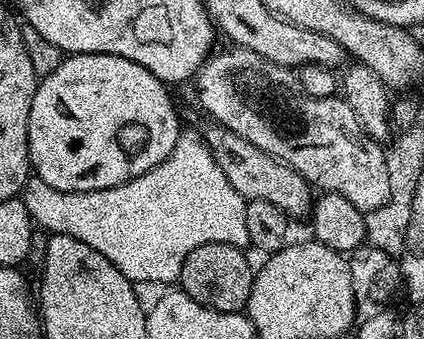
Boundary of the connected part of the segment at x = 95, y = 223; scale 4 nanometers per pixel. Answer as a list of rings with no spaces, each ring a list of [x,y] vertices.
[[[181,132],[174,151],[162,163],[158,163],[150,171],[122,183],[118,187],[99,189],[98,191],[58,191],[50,187],[50,183],[42,183],[35,175],[29,176],[22,199],[44,199],[43,228],[49,234],[61,233],[74,239],[82,239],[82,243],[94,247],[126,279],[133,283],[153,281],[156,285],[168,285],[179,282],[182,263],[194,247],[202,247],[202,243],[226,243],[227,245],[248,245],[246,235],[246,202],[243,197],[230,187],[230,179],[222,175],[222,167],[214,159],[211,148],[203,136],[196,133]]]

